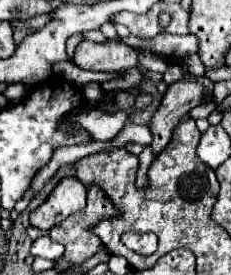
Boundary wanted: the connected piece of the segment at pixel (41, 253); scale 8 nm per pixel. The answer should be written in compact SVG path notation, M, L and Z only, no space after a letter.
M47 235L39 237L31 245L31 255L33 257L47 257L47 259L59 259L63 255L63 247L55 241L51 241Z

